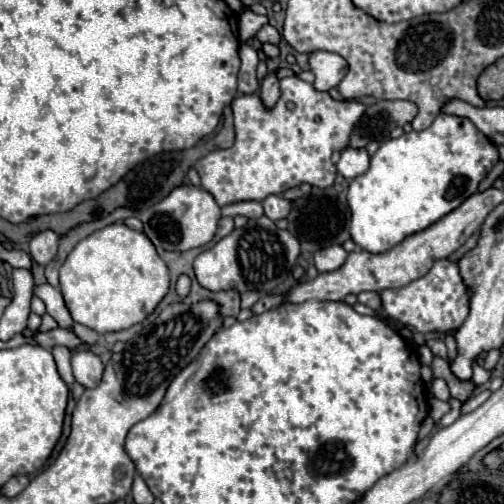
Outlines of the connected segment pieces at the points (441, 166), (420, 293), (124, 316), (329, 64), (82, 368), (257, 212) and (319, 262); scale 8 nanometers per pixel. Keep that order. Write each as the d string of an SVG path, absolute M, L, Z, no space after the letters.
M440 113L424 131L410 131L398 139L388 139L370 159L370 169L358 175L348 189L350 205L350 235L358 247L368 253L384 253L412 233L418 233L436 223L446 213L460 207L478 191L480 181L498 163L498 147L464 117Z
M438 259L426 275L408 283L406 287L384 289L380 293L384 313L396 319L398 323L408 325L420 333L450 333L458 329L468 317L468 303L472 297L472 289L464 285L464 279L460 277L460 271L458 271L458 283L454 283L454 291L452 291L450 283L440 279L440 271L458 271L458 261Z
M112 223L88 235L60 267L60 291L70 317L102 335L142 323L164 299L168 285L168 267L152 241L124 223Z
M314 51L308 57L310 69L316 75L314 79L314 87L318 91L330 91L332 87L336 87L342 77L348 73L348 63L342 55L338 53L330 53L330 51Z
M88 349L74 353L72 357L72 369L74 369L74 379L82 387L96 387L102 379L104 365L102 361Z
M240 201L240 203L224 205L222 215L230 215L230 217L244 215L248 219L256 219L256 217L264 215L264 209L262 209L262 203L258 203L258 201Z
M330 245L330 247L314 253L314 263L320 273L326 273L326 271L338 269L346 261L346 257L348 257L348 253L344 251L342 245Z

